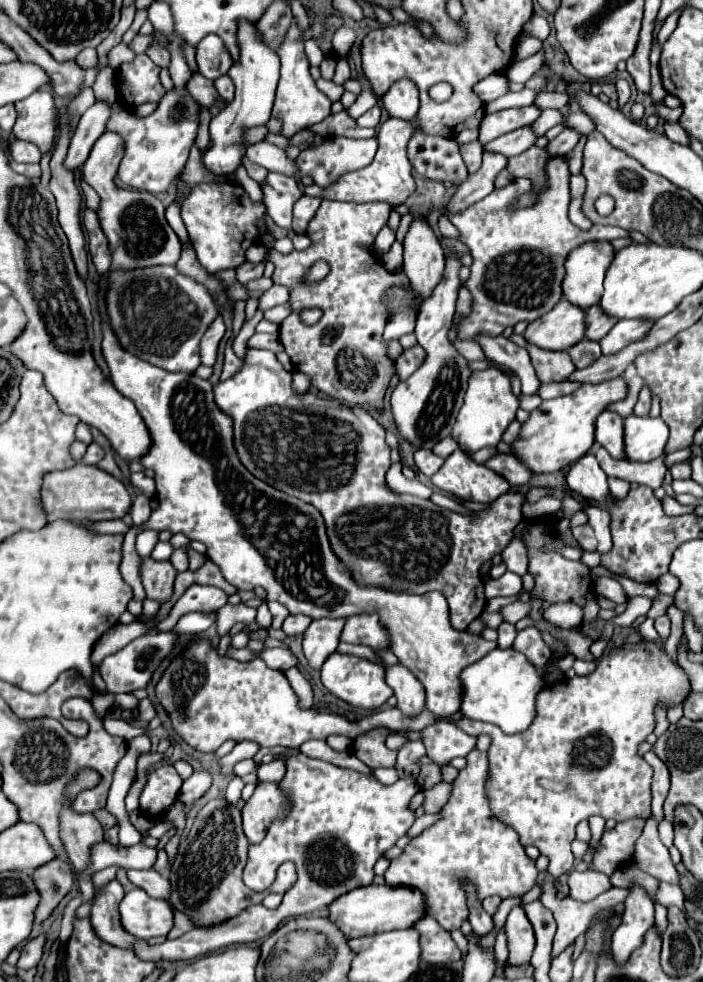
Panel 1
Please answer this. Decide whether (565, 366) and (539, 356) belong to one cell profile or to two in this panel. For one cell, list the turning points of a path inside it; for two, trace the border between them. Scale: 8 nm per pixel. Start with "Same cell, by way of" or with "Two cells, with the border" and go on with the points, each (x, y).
Same cell, by way of (554, 357)

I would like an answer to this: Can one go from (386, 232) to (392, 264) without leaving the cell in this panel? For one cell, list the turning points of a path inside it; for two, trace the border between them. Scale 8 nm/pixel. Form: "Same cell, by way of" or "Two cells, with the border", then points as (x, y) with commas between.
Two cells, with the border (382, 255), (386, 255), (386, 253), (389, 252), (389, 248), (393, 246), (393, 242), (396, 241)

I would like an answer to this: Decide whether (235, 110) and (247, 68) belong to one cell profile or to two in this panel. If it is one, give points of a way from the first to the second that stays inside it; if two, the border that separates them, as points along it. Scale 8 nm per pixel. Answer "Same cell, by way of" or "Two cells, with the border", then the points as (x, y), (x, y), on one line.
Same cell, by way of (236, 107), (239, 79)

